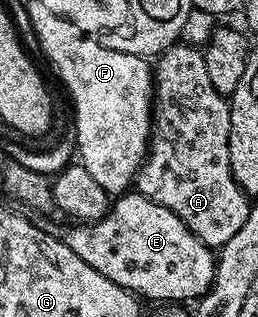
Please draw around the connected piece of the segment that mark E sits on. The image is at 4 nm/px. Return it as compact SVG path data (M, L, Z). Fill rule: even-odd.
M127 190L117 197L109 205L107 212L99 220L93 222L78 222L66 233L61 233L61 240L92 270L104 274L116 286L127 288L135 296L146 300L190 300L197 301L208 291L214 281L214 267L216 265L215 249L210 248L168 206L160 206L158 202L152 202L144 198L136 190Z

